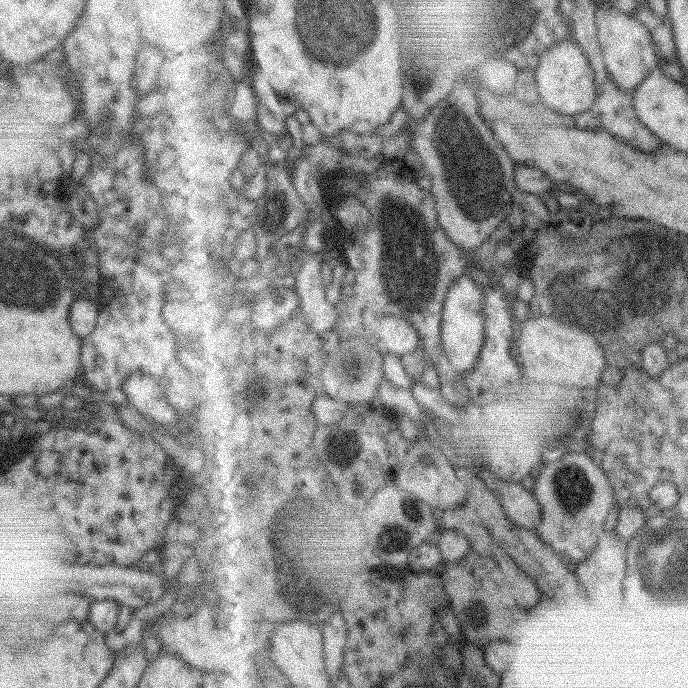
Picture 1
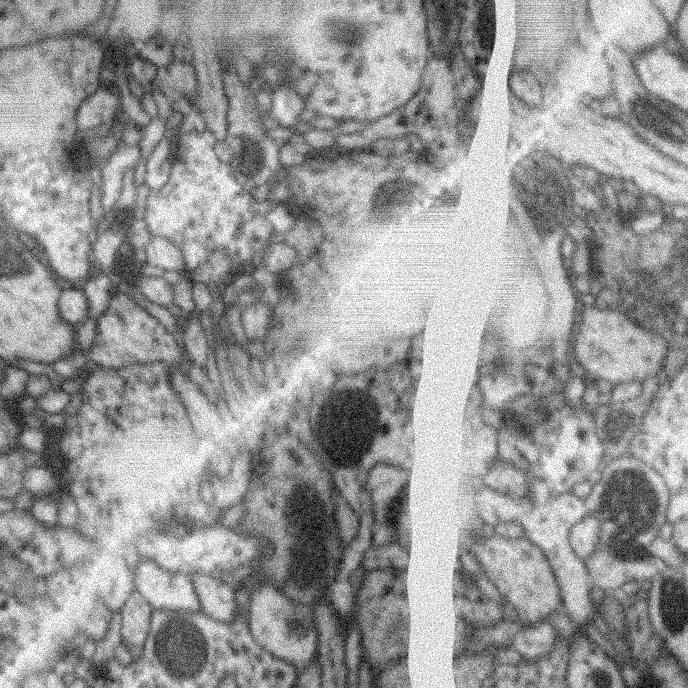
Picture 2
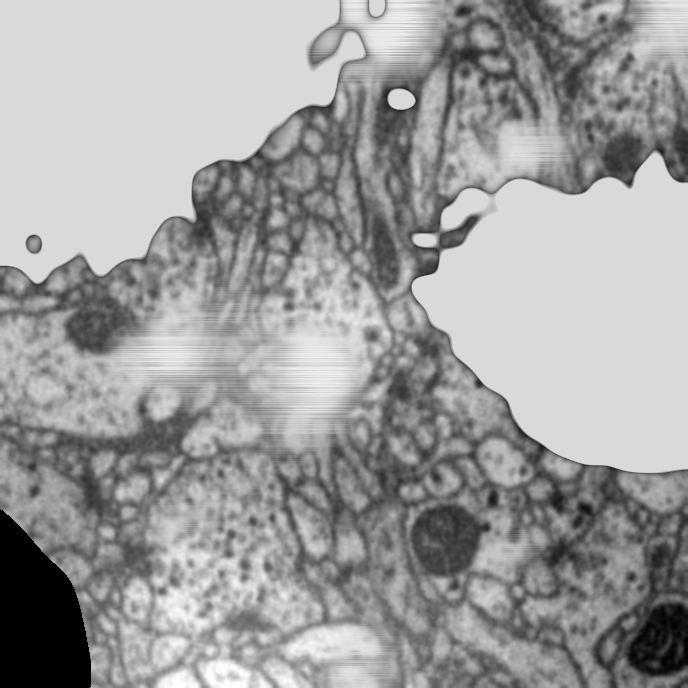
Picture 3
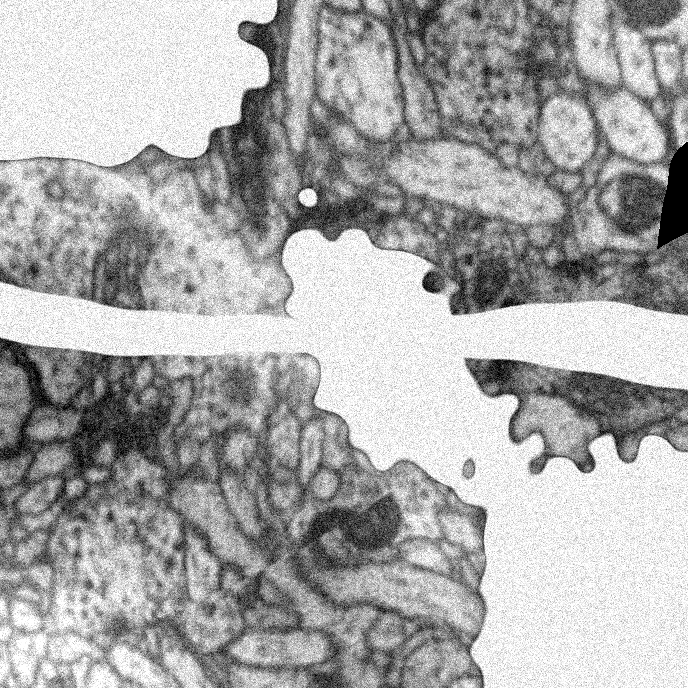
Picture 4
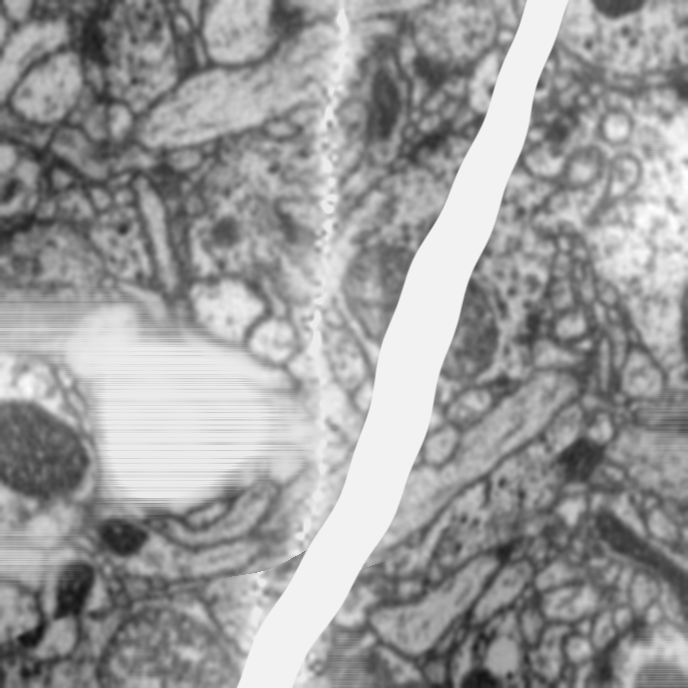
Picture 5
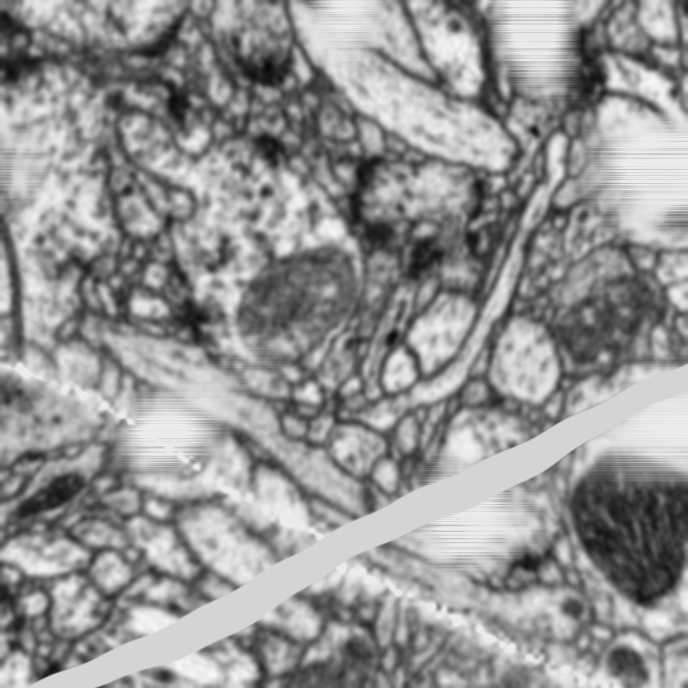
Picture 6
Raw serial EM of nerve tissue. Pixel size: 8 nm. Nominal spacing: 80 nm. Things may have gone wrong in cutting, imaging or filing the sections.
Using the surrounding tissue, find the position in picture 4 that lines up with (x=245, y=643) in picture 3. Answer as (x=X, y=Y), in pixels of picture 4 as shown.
(x=162, y=645)

